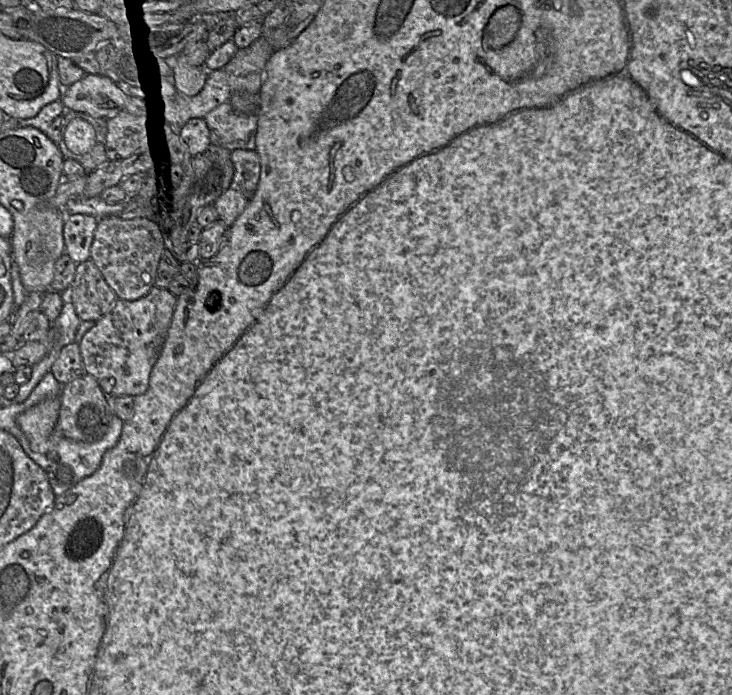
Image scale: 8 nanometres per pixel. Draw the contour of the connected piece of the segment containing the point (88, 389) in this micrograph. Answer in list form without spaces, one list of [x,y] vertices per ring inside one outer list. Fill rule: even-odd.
[[[89,374],[80,375],[62,385],[61,407],[55,429],[77,442],[92,443],[100,440],[109,430],[114,416],[113,399],[102,390],[94,377]]]

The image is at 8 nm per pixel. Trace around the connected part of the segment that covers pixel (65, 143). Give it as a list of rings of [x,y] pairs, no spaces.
[[[65,111],[57,143],[63,158],[77,161],[88,173],[105,164],[106,121],[82,112]]]

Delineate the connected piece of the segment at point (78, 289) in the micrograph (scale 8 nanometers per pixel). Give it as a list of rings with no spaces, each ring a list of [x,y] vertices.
[[[90,259],[77,264],[71,284],[72,302],[81,321],[97,321],[108,313],[117,297]]]

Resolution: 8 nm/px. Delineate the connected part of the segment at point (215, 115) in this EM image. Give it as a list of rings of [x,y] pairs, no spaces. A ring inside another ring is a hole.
[[[226,102],[210,111],[204,120],[210,132],[211,144],[230,151],[256,150],[257,114],[239,114]]]

